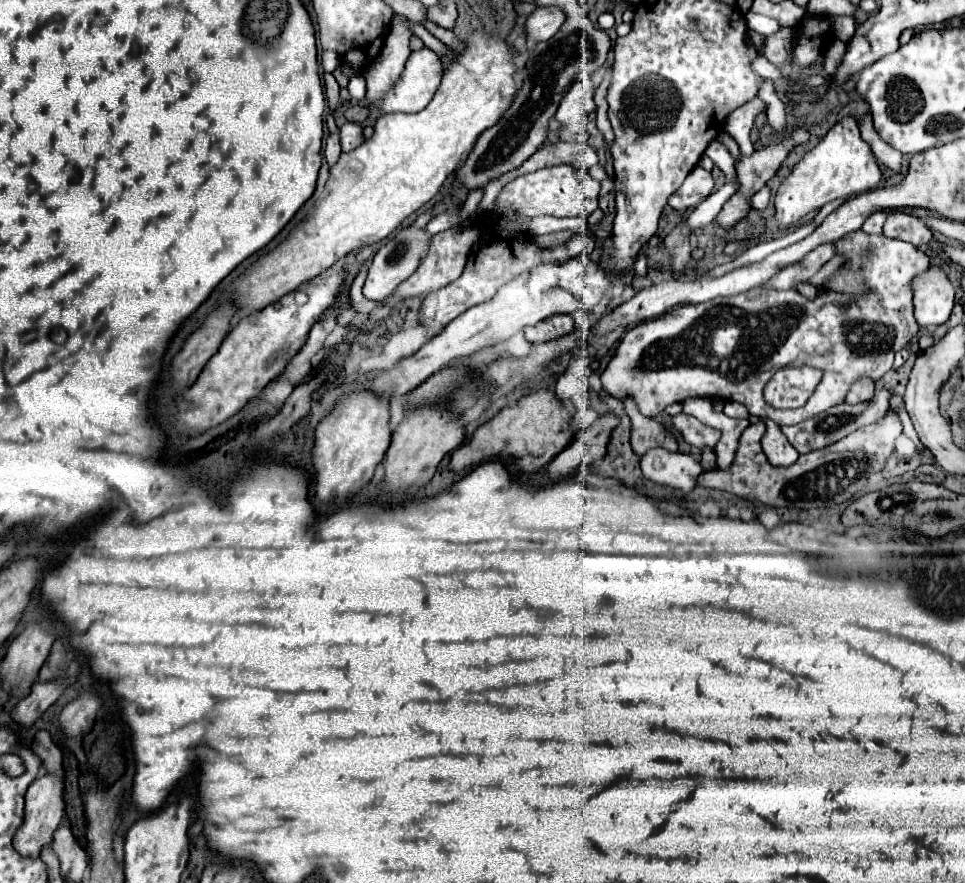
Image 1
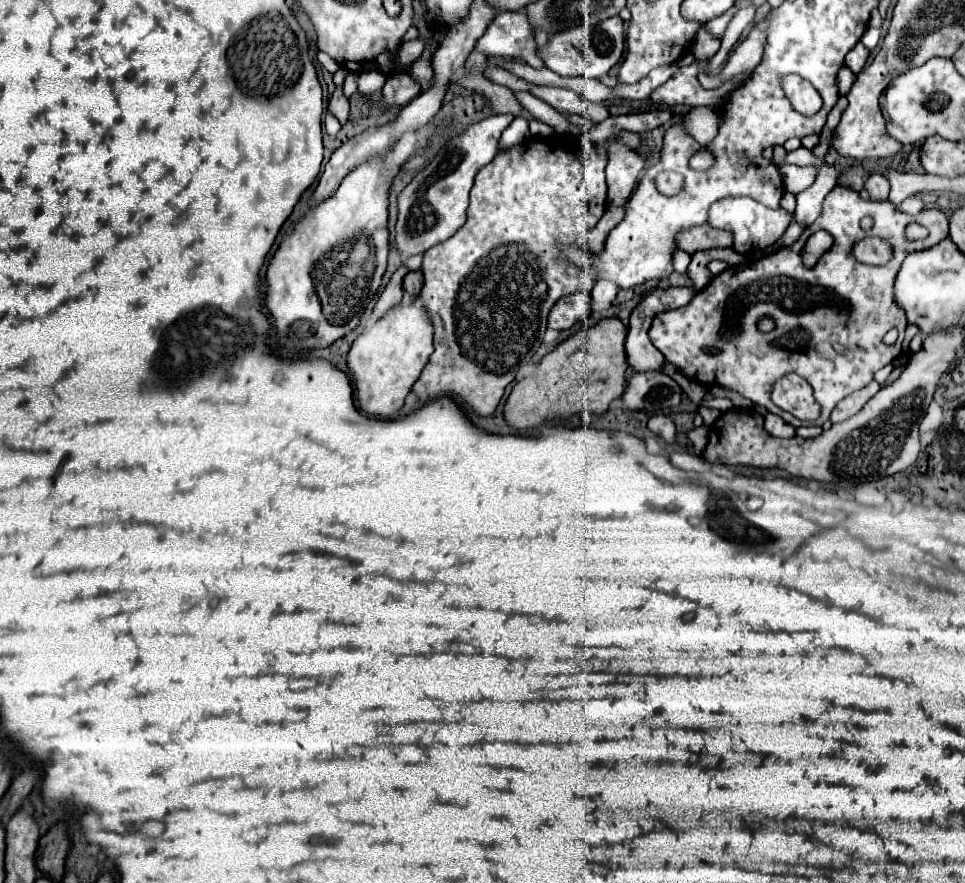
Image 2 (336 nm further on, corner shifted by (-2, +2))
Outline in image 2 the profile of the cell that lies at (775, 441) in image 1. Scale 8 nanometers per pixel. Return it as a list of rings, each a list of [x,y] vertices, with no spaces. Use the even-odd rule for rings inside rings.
[[[770,412],[766,414],[764,428],[766,428],[766,432],[768,432],[770,436],[774,436],[774,438],[792,438],[792,436],[796,436],[796,428],[794,428],[794,426],[786,424],[780,416],[770,414]]]

